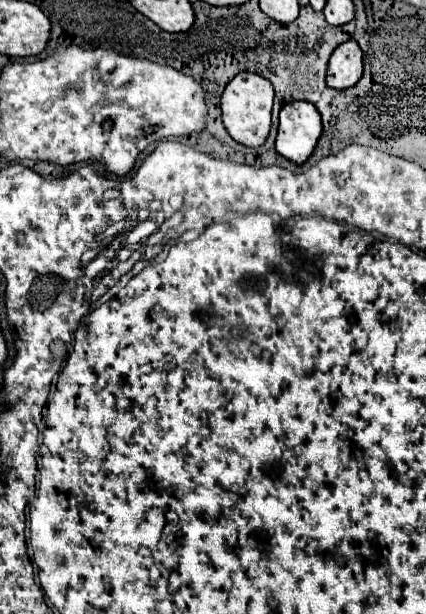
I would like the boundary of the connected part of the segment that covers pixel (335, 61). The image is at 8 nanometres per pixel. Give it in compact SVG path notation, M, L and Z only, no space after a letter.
M348 40L340 44L328 62L326 84L330 88L350 88L362 78L362 50L356 40Z

